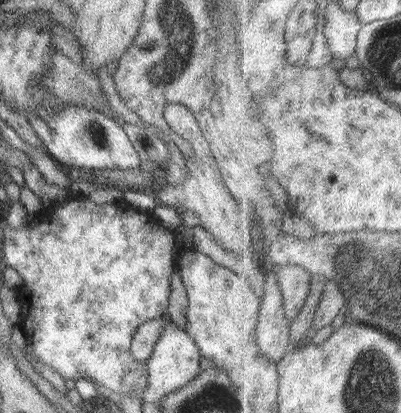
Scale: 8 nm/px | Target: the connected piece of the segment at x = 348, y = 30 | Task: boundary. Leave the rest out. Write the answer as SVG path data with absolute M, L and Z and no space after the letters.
M338 3L331 4L325 33L336 59L350 60L357 54L359 34L364 27L356 11L342 10Z

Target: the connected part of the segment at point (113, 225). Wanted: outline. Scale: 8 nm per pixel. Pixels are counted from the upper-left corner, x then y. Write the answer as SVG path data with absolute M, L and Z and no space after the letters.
M88 197L70 198L68 201L47 210L47 216L36 224L27 225L23 228L13 228L8 224L2 226L4 238L1 242L4 266L14 268L23 278L24 283L17 288L19 301L21 302L20 328L28 340L30 355L34 360L54 368L64 380L72 384L76 379L95 380L96 383L104 386L120 395L139 394L142 396L148 386L148 367L144 362L137 361L130 352L131 342L136 329L144 321L161 318L167 315L167 308L170 294L170 277L175 270L173 263L172 248L175 247L175 237L164 225L161 225L152 215L142 214L138 210L132 210L128 206L118 206L114 203L92 202Z

